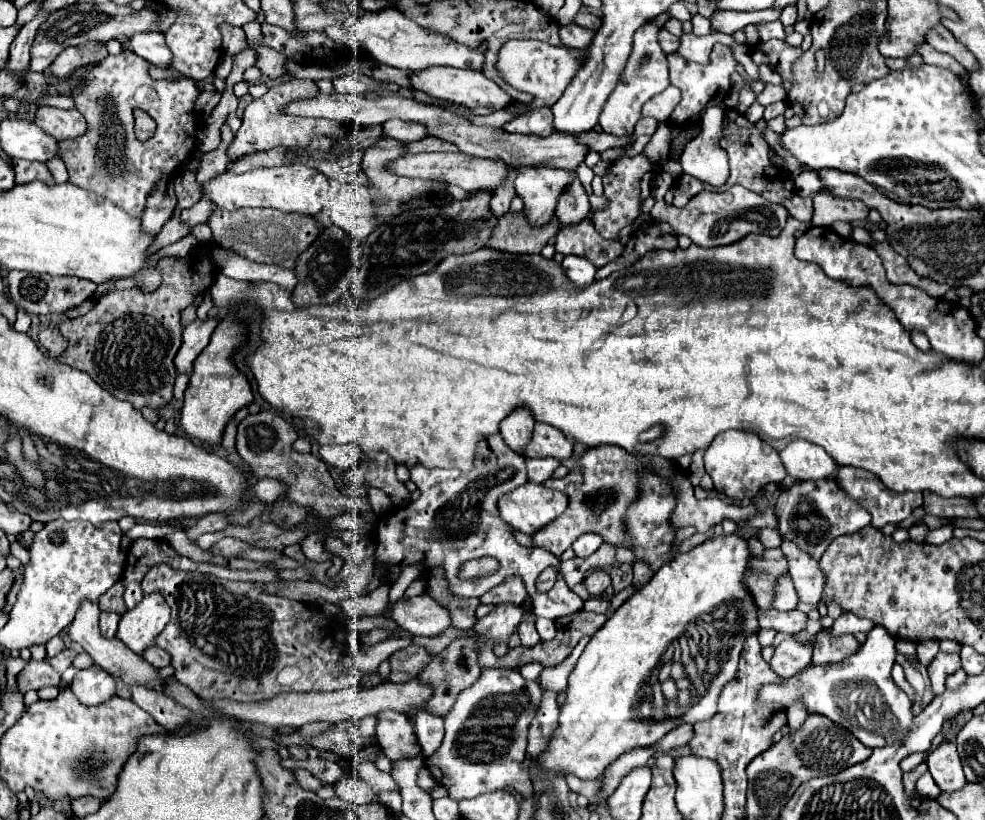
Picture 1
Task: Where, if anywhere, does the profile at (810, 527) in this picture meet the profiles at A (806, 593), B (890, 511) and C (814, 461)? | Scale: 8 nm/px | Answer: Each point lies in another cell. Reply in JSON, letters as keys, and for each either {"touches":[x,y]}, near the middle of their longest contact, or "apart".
{"A":{"touches":[800,549]},"B":{"touches":[850,497]},"C":{"touches":[812,480]}}

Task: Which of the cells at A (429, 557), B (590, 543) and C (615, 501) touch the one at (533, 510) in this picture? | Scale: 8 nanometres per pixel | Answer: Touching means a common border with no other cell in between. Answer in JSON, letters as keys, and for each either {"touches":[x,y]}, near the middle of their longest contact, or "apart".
{"A":{"touches":[499,498]},"B":"apart","C":{"touches":[555,518]}}

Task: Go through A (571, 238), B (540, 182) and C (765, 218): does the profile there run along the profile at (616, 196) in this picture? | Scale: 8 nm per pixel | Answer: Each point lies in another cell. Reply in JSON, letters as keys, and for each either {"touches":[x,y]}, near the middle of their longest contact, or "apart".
{"A":{"touches":[599,233]},"B":"apart","C":{"touches":[652,183]}}

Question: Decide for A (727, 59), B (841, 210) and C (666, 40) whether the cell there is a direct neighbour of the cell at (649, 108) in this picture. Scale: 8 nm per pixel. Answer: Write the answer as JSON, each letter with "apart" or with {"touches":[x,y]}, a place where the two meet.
{"A":{"touches":[677,102]},"B":"apart","C":"apart"}

